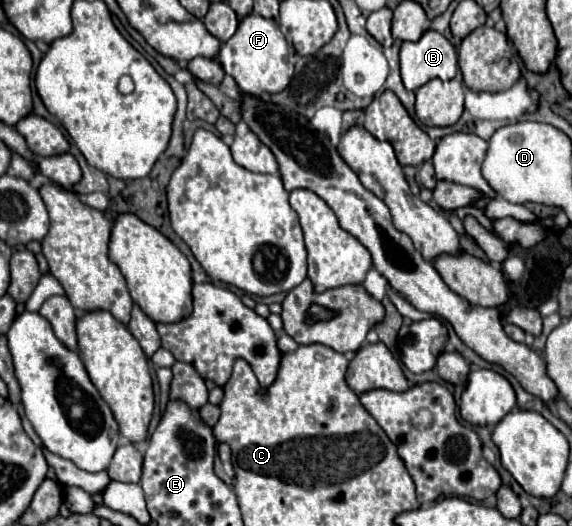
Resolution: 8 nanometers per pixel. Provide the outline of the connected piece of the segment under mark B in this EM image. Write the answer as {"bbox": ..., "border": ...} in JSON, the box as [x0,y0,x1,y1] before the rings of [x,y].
{"bbox":[400,30,458,90],"border":[[[428,30],[418,42],[402,44],[400,68],[404,86],[408,90],[418,90],[432,78],[452,80],[458,72],[458,58],[450,40]]]}

